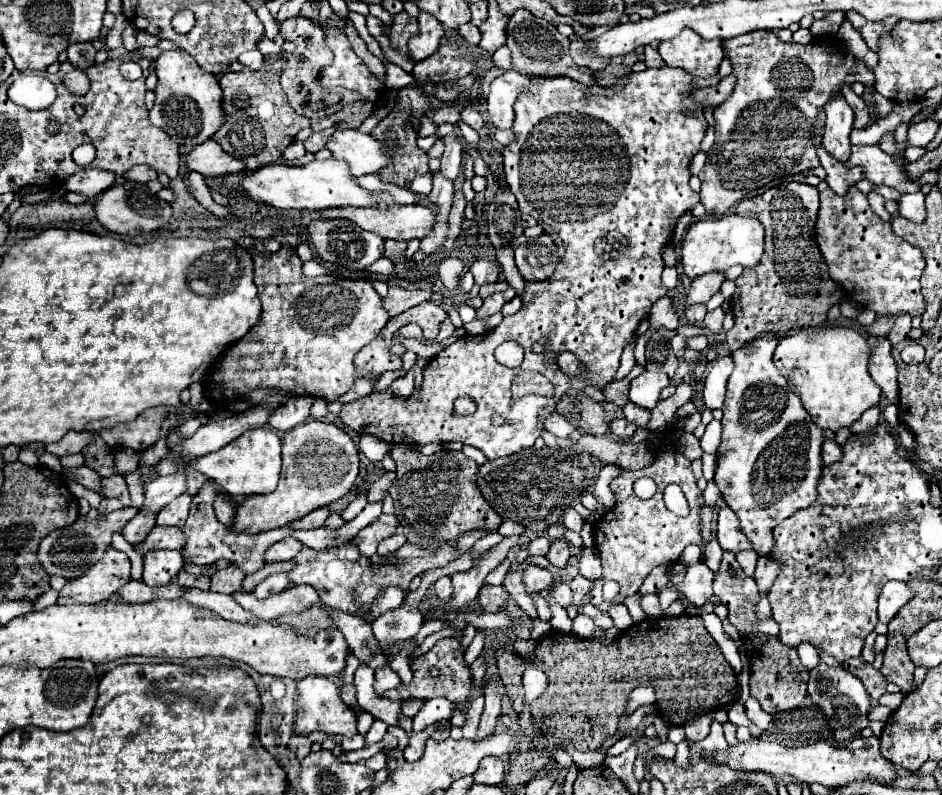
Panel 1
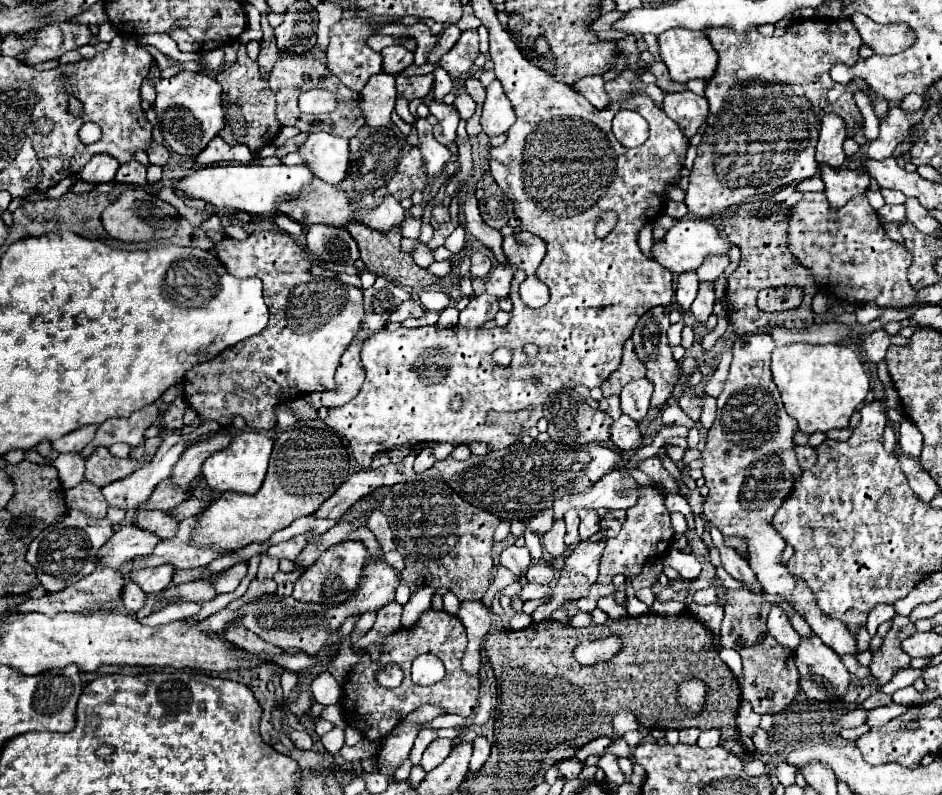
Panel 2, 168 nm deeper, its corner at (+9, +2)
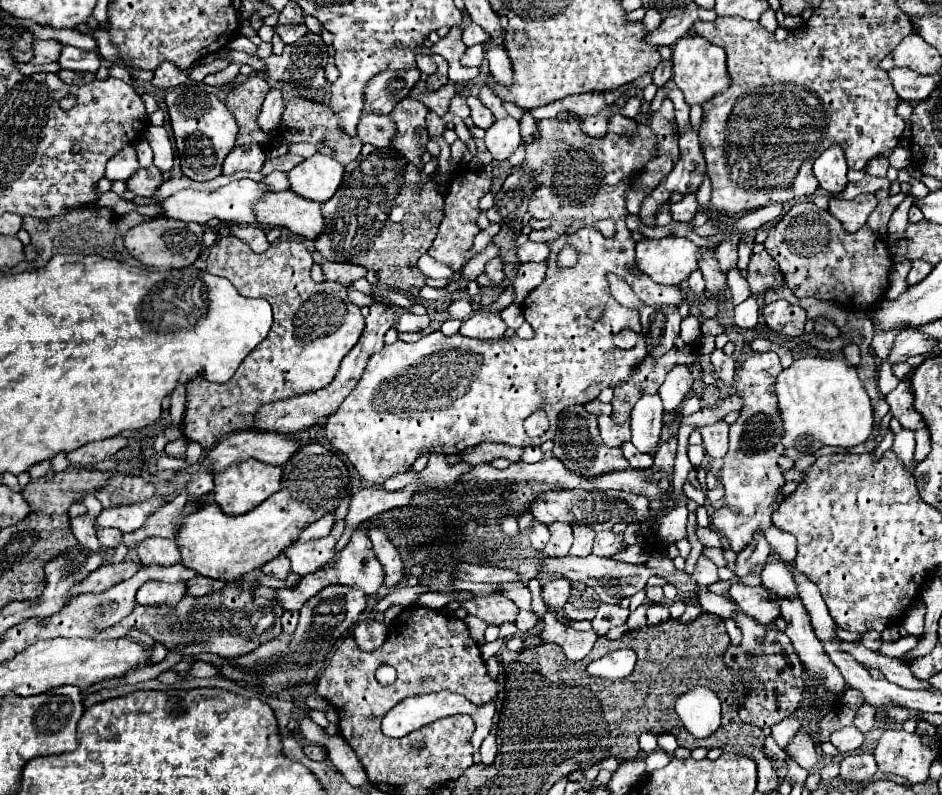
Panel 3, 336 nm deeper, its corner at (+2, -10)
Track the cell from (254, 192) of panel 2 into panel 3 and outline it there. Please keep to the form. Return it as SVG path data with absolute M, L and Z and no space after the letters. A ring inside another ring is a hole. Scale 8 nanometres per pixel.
M241 179L241 181L231 181L225 187L219 187L215 191L183 189L183 191L179 191L179 193L175 193L169 199L163 201L163 211L165 211L165 217L179 219L179 221L185 221L185 223L195 221L195 223L205 225L207 221L217 217L221 221L235 223L235 225L251 225L251 223L257 223L253 209L255 209L255 201L259 201L259 197L263 197L263 193L267 191L265 187L267 187L265 183L257 183L257 181L251 181L251 179Z

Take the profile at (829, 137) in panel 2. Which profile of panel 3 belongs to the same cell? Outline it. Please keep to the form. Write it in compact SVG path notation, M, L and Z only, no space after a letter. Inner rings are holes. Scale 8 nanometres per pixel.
M841 145L827 149L813 165L819 185L831 195L839 195L847 185L847 161Z

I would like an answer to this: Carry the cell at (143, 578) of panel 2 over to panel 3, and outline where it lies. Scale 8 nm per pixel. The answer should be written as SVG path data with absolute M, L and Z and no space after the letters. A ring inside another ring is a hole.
M147 581L137 591L139 605L175 605L185 595L185 583L163 583L163 581Z

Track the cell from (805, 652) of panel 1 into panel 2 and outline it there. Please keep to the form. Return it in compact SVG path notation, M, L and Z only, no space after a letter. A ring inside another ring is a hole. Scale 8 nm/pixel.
M776 605L772 607L772 611L768 615L768 633L790 649L796 649L796 645L800 643L800 635L792 629L786 613Z

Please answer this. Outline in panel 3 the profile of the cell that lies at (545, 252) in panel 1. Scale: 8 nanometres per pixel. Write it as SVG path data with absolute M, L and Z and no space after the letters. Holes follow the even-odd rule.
M525 241L517 249L517 257L521 263L539 263L539 261L545 261L547 255L549 255L549 247L545 243Z

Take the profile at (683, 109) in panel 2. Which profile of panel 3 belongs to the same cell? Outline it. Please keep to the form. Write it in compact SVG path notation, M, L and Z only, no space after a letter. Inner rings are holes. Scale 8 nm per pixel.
M687 129L679 133L679 151L681 157L675 169L653 189L653 193L643 201L643 209L639 213L645 225L655 225L655 211L661 203L669 199L671 193L693 193L699 189L705 171L705 157L699 145L699 135L695 129Z

